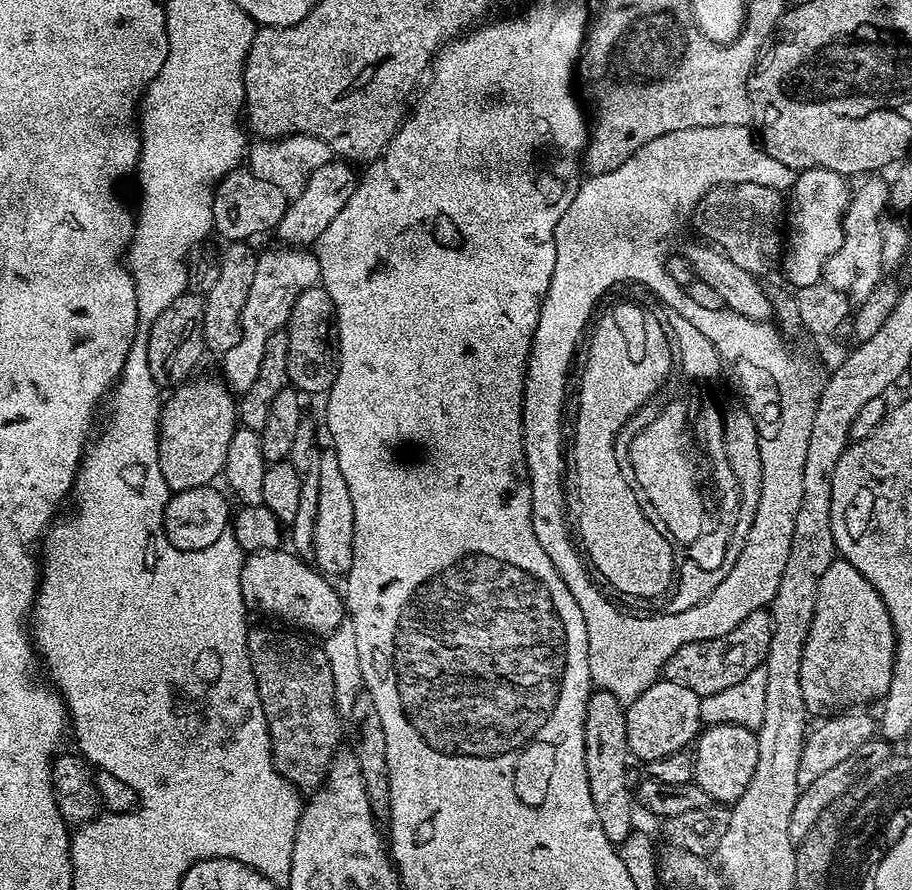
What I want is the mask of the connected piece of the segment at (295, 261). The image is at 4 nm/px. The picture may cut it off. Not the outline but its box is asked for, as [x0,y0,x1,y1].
[222,246,320,394]

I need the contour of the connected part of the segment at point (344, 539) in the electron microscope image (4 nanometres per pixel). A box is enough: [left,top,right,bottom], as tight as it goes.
[311,450,354,578]

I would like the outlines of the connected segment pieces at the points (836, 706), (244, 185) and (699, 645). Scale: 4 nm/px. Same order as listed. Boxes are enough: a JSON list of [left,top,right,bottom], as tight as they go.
[[800,560,896,714],[212,166,290,242],[663,610,772,697]]

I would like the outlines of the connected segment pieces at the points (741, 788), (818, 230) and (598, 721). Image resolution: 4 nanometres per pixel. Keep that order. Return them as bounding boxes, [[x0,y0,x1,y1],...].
[[694,724,758,806],[782,168,850,289],[586,691,634,845]]

